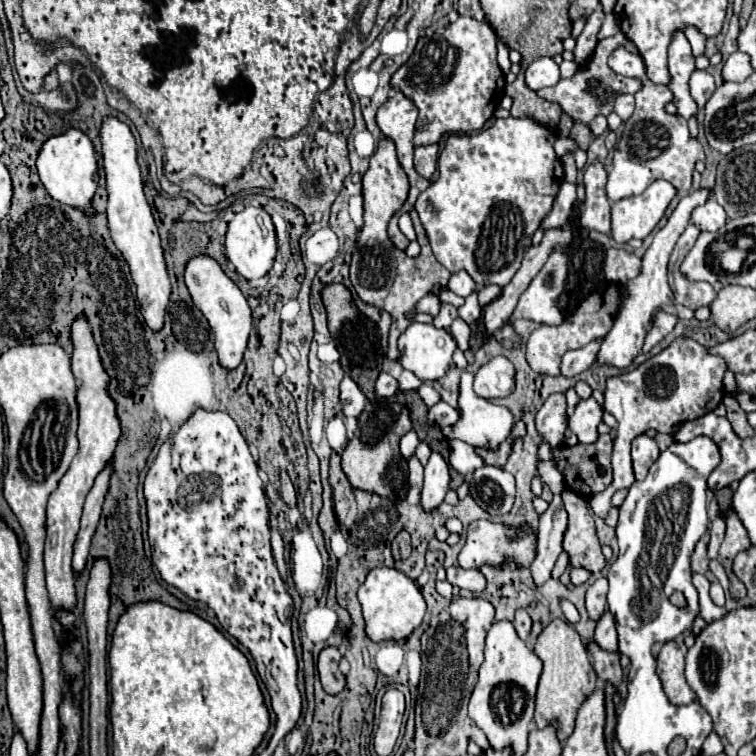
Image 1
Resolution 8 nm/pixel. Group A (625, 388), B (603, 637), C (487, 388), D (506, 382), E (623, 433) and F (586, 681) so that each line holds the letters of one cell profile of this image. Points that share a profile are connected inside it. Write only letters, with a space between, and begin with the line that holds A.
A E
B
C D
F

